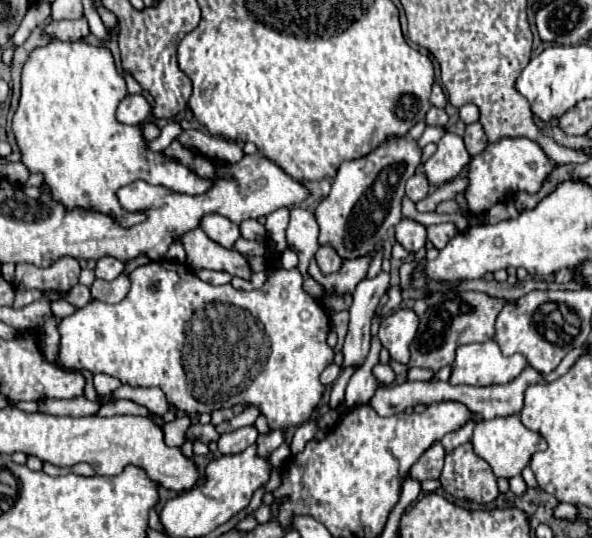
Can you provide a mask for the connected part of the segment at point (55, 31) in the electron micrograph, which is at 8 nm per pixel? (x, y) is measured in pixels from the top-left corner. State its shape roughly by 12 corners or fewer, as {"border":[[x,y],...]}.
{"border":[[86,19],[54,21],[46,33],[76,41],[90,33]]}

